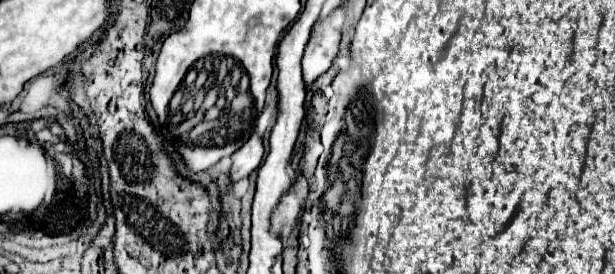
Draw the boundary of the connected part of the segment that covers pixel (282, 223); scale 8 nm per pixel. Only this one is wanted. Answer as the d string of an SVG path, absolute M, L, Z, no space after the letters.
M300 174L296 178L296 182L288 188L288 194L284 194L284 198L280 198L276 210L272 212L272 232L280 234L280 240L284 242L284 248L288 246L288 236L298 222L302 204L306 200L306 194L308 194L308 182Z

